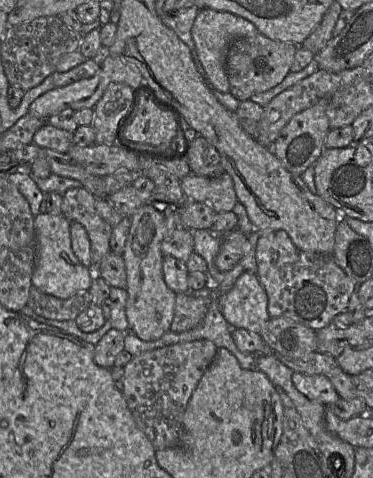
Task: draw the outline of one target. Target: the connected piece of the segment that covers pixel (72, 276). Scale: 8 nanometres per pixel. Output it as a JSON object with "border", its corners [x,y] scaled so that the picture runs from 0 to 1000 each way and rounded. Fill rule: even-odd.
{"border":[[[107,446],[91,454],[91,477],[97,525],[86,598],[161,626],[185,623],[217,607],[239,607],[255,569],[220,554],[193,523],[188,462],[166,448]]]}

